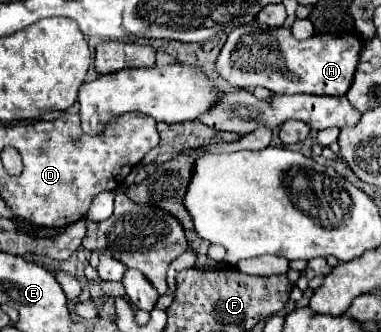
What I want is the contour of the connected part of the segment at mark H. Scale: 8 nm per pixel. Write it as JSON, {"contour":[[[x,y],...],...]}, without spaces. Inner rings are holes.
{"contour":[[[244,24],[228,34],[216,58],[216,74],[232,86],[264,86],[278,94],[326,94],[344,96],[352,84],[360,58],[362,40],[358,34],[316,34],[308,40],[296,40],[288,28],[262,28]]]}

